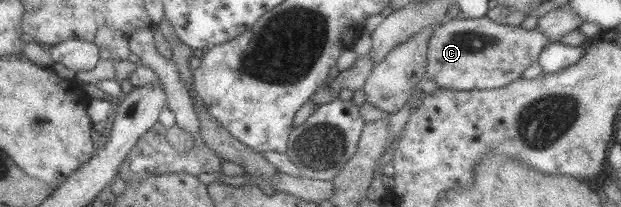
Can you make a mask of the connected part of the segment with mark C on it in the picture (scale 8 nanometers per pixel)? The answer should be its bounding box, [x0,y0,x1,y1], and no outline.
[424,16,551,91]

